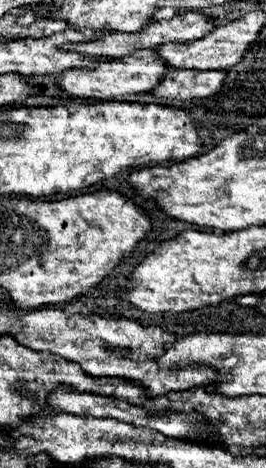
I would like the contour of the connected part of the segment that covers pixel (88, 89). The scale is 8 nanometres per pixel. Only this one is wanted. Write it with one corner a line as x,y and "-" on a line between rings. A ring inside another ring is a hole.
137,50
123,60
103,60
89,70
67,70
57,78
61,90
73,98
93,98
93,100
117,100
121,96
151,92
161,76
165,74
165,62
153,50

